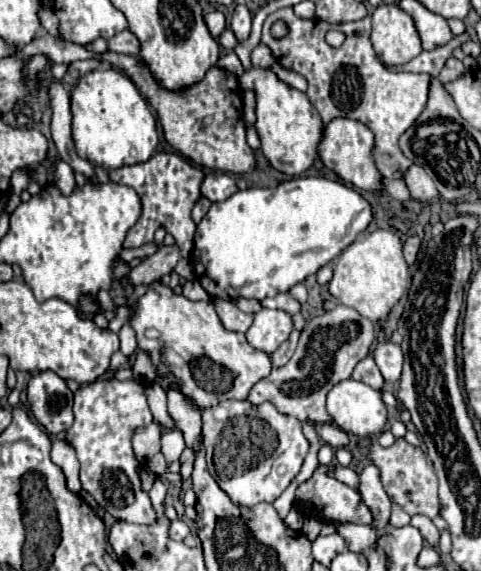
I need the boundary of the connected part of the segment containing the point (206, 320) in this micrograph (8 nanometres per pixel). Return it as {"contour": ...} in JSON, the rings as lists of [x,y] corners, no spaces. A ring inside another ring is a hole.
{"contour":[[[159,281],[151,283],[149,291],[137,301],[137,311],[135,311],[135,317],[131,319],[131,327],[137,331],[139,349],[153,353],[153,361],[161,369],[159,373],[167,375],[167,379],[159,377],[157,383],[161,383],[163,387],[167,387],[173,381],[179,383],[181,391],[185,395],[189,395],[193,399],[193,403],[201,409],[211,407],[225,399],[247,399],[253,385],[271,373],[269,355],[253,349],[247,343],[245,335],[225,331],[225,327],[221,325],[221,321],[217,317],[213,301],[189,301],[183,295],[175,295],[169,287],[161,285]],[[153,340],[159,343],[155,345]],[[163,347],[173,349],[177,355],[181,355],[185,361],[189,361],[191,370],[178,367],[178,371],[173,371],[170,367],[168,368],[165,365],[163,353],[160,352]],[[201,357],[209,357],[209,359],[201,359]],[[225,367],[229,367],[229,369],[225,369]]]}

